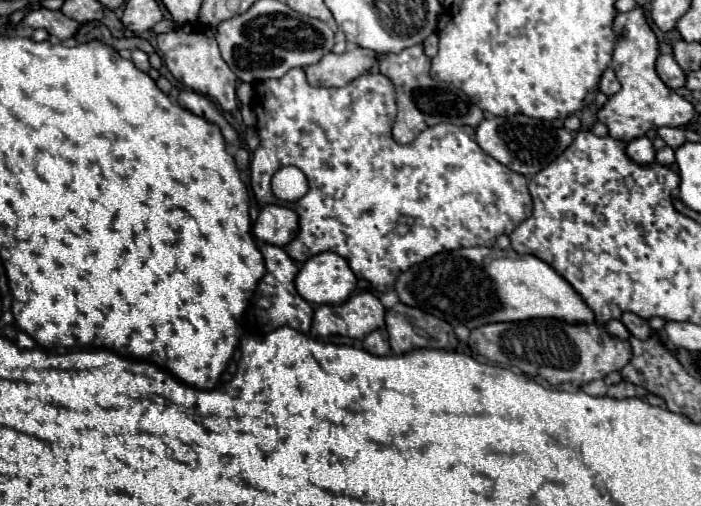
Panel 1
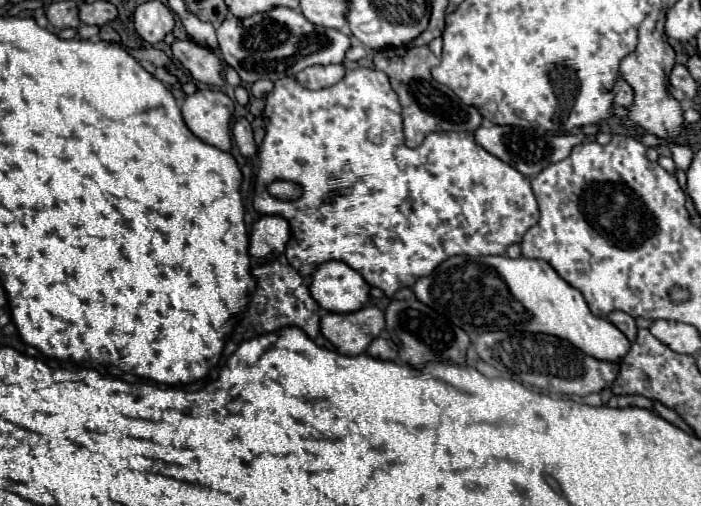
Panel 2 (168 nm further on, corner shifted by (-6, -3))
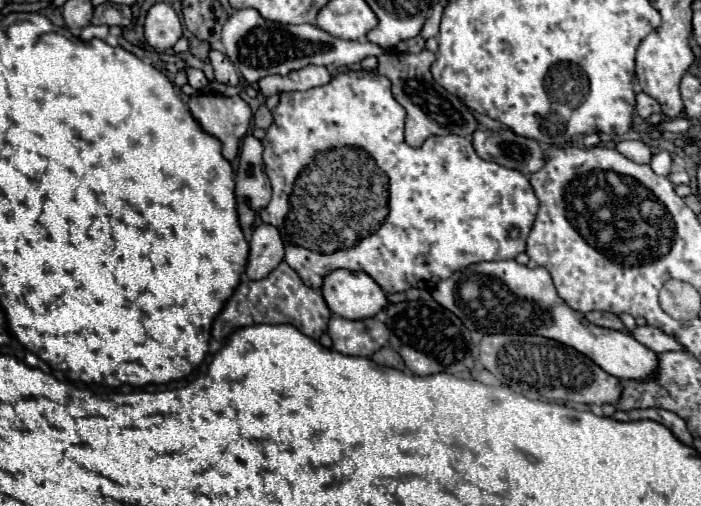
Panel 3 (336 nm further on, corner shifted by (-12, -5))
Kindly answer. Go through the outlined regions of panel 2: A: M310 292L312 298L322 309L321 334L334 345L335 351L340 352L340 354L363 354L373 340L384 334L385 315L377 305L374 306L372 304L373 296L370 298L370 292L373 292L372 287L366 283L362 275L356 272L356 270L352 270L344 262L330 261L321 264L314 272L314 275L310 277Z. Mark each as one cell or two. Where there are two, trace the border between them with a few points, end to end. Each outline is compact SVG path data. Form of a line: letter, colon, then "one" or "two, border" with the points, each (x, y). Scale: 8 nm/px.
A: two, border (371, 304), (366, 304), (348, 313), (322, 312)

